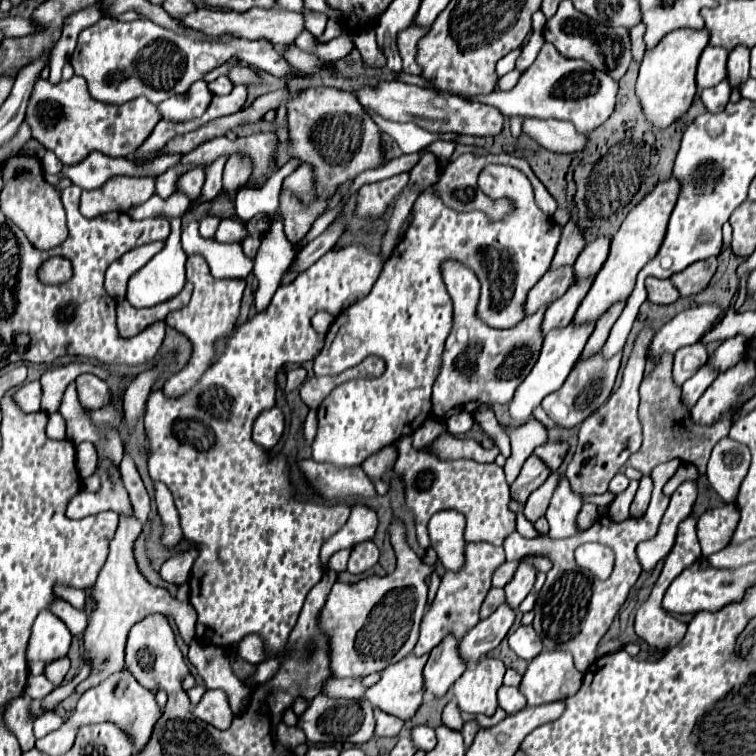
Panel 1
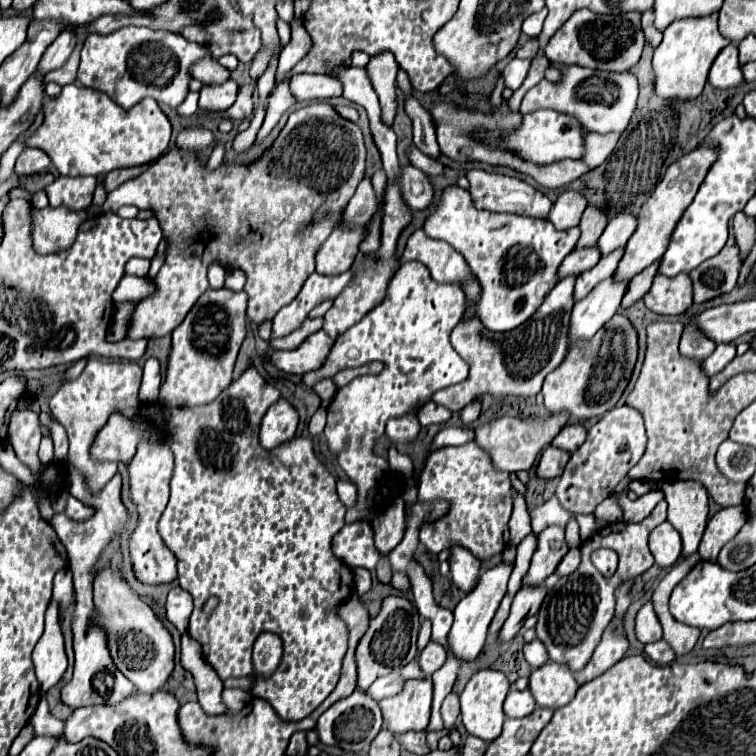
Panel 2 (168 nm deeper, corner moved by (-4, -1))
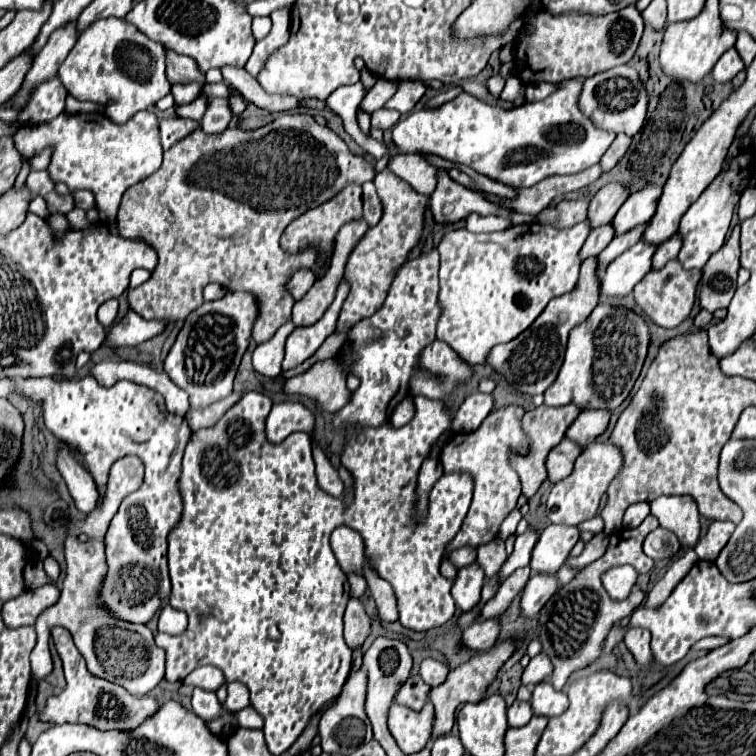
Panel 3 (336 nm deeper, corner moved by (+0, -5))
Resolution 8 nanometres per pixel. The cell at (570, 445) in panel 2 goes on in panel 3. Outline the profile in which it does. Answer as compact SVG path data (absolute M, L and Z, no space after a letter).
M583 411L567 431L567 439L587 445L605 433L609 425L609 411Z

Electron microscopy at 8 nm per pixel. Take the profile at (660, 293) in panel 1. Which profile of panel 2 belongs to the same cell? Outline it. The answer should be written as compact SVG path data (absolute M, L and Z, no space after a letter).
M679 273L675 277L657 275L643 301L651 311L659 315L681 315L693 303L689 275L687 273Z

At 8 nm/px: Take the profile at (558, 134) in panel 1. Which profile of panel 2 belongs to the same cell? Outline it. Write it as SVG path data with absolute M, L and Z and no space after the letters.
M583 131L583 147L585 147L585 155L583 155L583 163L587 163L587 167L599 167L615 149L615 143L619 139L619 133L593 133L593 131Z

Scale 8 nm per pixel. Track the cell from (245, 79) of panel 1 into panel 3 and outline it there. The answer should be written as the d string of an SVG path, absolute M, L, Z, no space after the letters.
M167 49L167 79L169 83L189 83L189 81L205 81L205 75L197 69L191 57Z

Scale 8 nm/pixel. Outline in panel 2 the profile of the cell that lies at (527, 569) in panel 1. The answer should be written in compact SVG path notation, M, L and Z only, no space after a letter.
M547 527L539 533L539 545L533 555L531 567L523 577L523 587L541 585L559 565L563 555L567 553L565 545L565 529L563 527Z

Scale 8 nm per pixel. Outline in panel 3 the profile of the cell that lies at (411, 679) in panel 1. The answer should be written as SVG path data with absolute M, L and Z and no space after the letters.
M393 703L389 711L389 731L405 755L413 755L415 751L421 751L423 745L427 745L431 739L433 721L435 711L431 703L427 703L419 713L397 703Z

